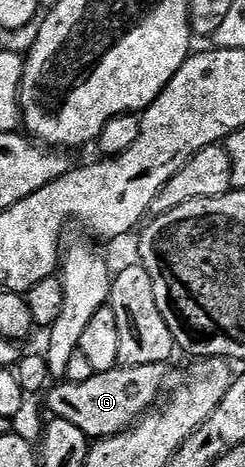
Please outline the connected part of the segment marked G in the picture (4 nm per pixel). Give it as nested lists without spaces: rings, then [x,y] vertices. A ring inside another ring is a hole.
[[[161,364],[133,366],[132,368],[120,366],[108,372],[96,372],[93,378],[89,378],[89,382],[77,382],[76,384],[59,382],[46,389],[47,408],[54,419],[73,422],[73,426],[77,426],[77,430],[81,430],[89,438],[116,436],[118,432],[126,432],[140,416],[156,407],[155,399],[158,398],[159,391],[163,388],[163,371],[165,368]]]

